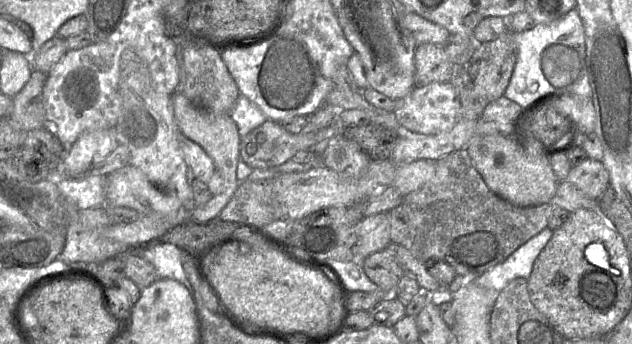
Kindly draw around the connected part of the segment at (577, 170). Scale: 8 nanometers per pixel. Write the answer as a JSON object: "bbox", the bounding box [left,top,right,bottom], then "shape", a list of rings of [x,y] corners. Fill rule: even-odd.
{"bbox":[566,158,609,199],"shape":[[[586,158],[571,167],[566,180],[592,199],[598,199],[609,184],[609,173],[602,161]]]}

